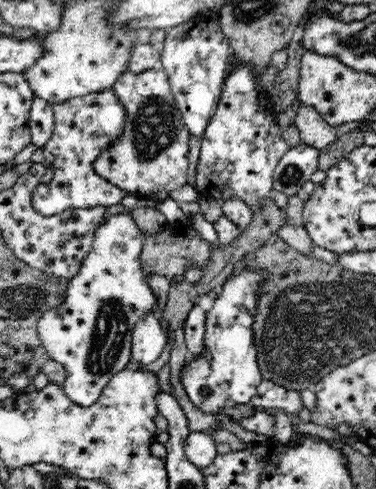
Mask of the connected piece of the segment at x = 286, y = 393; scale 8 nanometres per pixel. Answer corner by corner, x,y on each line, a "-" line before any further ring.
262,380
258,385
257,393
252,397
251,406
260,410
274,412
280,410
284,413
300,412
304,408
300,393
274,384
274,381

